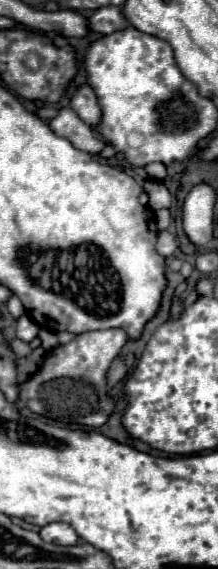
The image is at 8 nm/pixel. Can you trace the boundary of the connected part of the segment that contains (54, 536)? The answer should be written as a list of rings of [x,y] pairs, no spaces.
[[[51,522],[51,524],[43,526],[39,534],[45,542],[53,542],[53,544],[61,544],[61,546],[75,546],[79,542],[77,532],[65,522]]]

